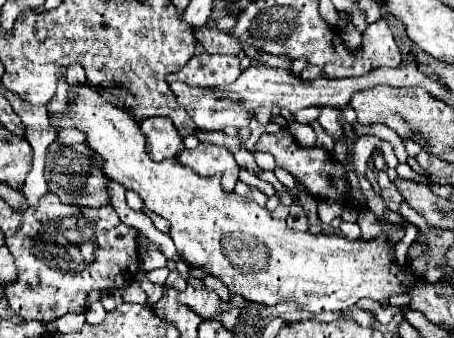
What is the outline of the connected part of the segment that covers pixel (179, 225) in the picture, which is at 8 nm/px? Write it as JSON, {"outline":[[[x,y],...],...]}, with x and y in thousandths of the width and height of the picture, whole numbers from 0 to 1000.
{"outline":[[[178,257],[174,281],[170,281],[161,299],[152,299],[148,311],[152,311],[152,317],[148,317],[143,334],[108,334],[108,364],[112,364],[112,376],[117,376],[117,382],[134,382],[134,376],[165,376],[165,382],[174,382],[174,388],[187,399],[192,435],[205,441],[205,453],[214,453],[214,459],[227,470],[227,494],[222,494],[222,500],[227,500],[231,524],[240,524],[244,536],[271,547],[275,559],[289,559],[289,565],[306,571],[311,589],[319,595],[324,618],[333,618],[337,630],[346,630],[350,642],[359,642],[359,648],[368,648],[368,654],[377,660],[377,689],[372,689],[372,695],[377,695],[377,707],[381,707],[381,719],[385,719],[394,754],[403,760],[403,772],[416,778],[421,790],[443,790],[443,796],[452,796],[460,814],[487,825],[487,831],[504,849],[509,867],[522,867],[522,873],[531,873],[535,885],[544,885],[544,891],[553,891],[553,896],[575,896],[575,902],[601,908],[601,902],[610,902],[610,896],[632,896],[632,891],[641,891],[641,896],[650,896],[654,908],[663,908],[663,914],[672,914],[672,920],[685,920],[685,926],[716,926],[716,920],[738,926],[738,920],[751,920],[751,914],[760,914],[760,908],[786,896],[786,891],[800,885],[800,879],[817,879],[817,885],[826,885],[826,891],[839,891],[839,885],[852,885],[852,879],[874,873],[874,867],[901,867],[901,849],[892,849],[892,843],[874,825],[874,808],[901,808],[901,814],[910,814],[910,820],[919,820],[919,825],[932,820],[932,808],[914,808],[910,790],[901,784],[901,754],[896,754],[896,772],[892,772],[888,784],[874,772],[870,743],[866,743],[861,725],[857,725],[857,695],[852,695],[848,683],[835,689],[822,713],[800,713],[800,707],[791,707],[791,713],[782,713],[782,719],[773,719],[769,707],[760,707],[760,701],[751,701],[751,695],[685,695],[685,689],[659,689],[659,683],[637,678],[628,654],[601,648],[597,630],[593,630],[584,612],[570,612],[562,595],[544,595],[540,583],[526,583],[526,577],[518,577],[518,571],[496,571],[496,565],[487,559],[482,524],[460,524],[460,530],[456,530],[456,524],[438,524],[438,518],[425,512],[421,500],[403,494],[385,464],[381,464],[381,470],[368,470],[368,476],[355,476],[355,482],[337,476],[337,470],[328,464],[324,441],[319,441],[319,405],[315,405],[315,393],[311,393],[311,382],[306,382],[306,364],[302,364],[280,328],[271,328],[271,322],[253,317],[249,305],[231,299],[214,269],[200,269],[196,257]]]}

